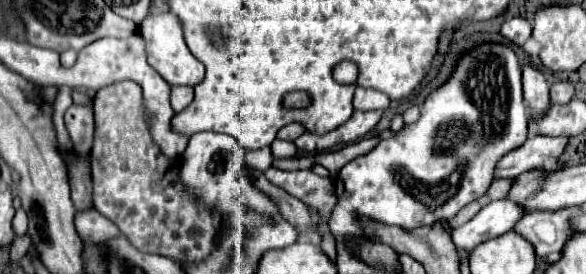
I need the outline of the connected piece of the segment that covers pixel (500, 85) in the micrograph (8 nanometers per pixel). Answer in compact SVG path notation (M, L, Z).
M502 44L476 46L458 62L454 76L442 88L428 96L428 100L420 108L420 120L416 124L404 126L404 130L394 138L382 140L372 152L354 158L338 172L334 180L334 190L338 194L338 206L334 208L334 214L338 214L338 228L336 220L332 220L332 228L338 230L334 232L336 240L348 238L348 228L364 230L356 220L360 216L378 220L386 226L406 226L406 230L430 226L440 220L448 222L464 206L480 198L490 188L500 158L510 150L522 146L522 142L526 142L526 136L528 114L522 100L522 70L516 54Z

